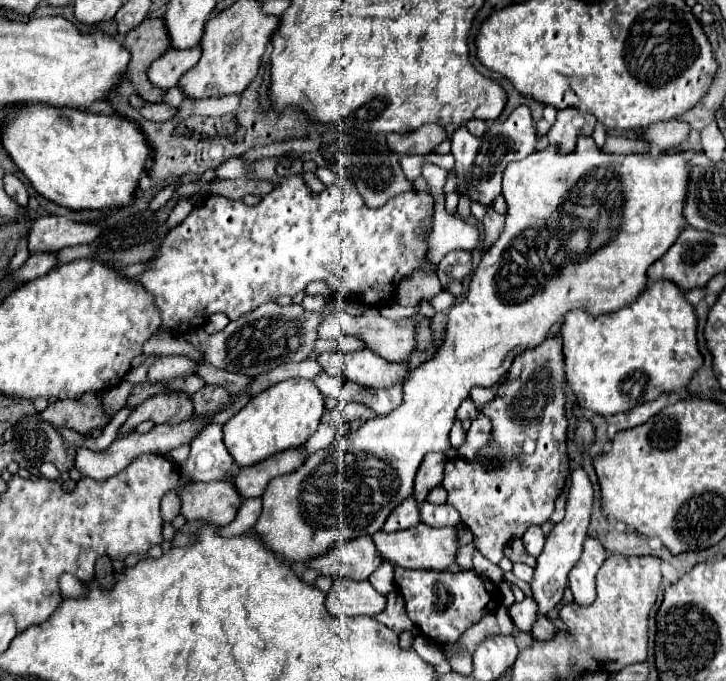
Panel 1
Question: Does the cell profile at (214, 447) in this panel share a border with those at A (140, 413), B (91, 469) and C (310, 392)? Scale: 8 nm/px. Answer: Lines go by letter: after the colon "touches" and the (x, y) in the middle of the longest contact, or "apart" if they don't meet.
A: apart
B: touches (200, 433)
C: touches (227, 448)

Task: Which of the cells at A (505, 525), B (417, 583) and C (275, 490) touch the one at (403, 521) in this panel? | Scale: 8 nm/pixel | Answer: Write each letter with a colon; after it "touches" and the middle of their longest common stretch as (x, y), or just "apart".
A: apart
B: apart
C: touches (393, 508)

